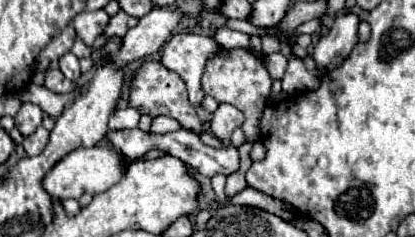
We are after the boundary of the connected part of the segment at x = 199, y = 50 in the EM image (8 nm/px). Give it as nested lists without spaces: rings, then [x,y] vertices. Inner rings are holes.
[[[177,33],[173,35],[165,47],[161,63],[175,71],[185,83],[189,91],[189,101],[193,107],[199,107],[203,101],[201,75],[205,71],[207,61],[221,51],[221,45],[211,35],[199,33]]]

